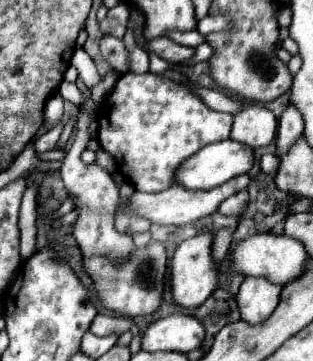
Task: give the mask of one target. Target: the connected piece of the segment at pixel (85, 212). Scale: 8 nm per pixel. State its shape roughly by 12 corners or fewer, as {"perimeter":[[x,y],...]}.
{"perimeter":[[92,112],[76,116],[62,180],[76,196],[74,238],[84,256],[128,258],[134,242],[114,228],[110,172],[80,160]]}

